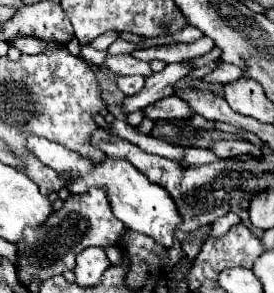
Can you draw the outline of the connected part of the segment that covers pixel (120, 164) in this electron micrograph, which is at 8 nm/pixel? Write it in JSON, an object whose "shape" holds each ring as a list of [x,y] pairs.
{"shape":[[[29,137],[27,147],[39,161],[43,161],[45,165],[53,167],[55,171],[71,177],[71,183],[69,183],[71,193],[85,193],[91,187],[105,187],[109,203],[111,203],[111,211],[115,213],[115,217],[119,221],[125,223],[125,227],[153,237],[159,245],[163,245],[167,249],[173,245],[173,233],[183,223],[183,217],[179,215],[179,209],[175,207],[175,201],[167,195],[167,191],[163,187],[153,185],[131,163],[127,163],[123,159],[109,159],[107,157],[103,163],[93,165],[89,159],[81,157],[79,153],[69,151],[63,145],[51,143],[41,137]]]}

